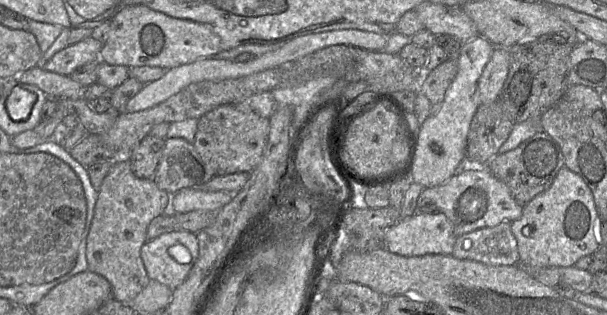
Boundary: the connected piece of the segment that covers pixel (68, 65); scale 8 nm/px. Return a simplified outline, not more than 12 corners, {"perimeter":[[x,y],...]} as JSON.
{"perimeter":[[89,37],[60,50],[42,67],[68,76],[98,63],[102,46]]}

